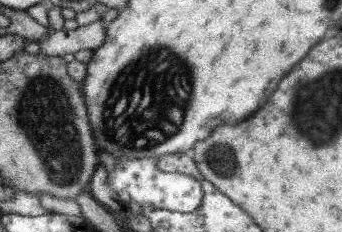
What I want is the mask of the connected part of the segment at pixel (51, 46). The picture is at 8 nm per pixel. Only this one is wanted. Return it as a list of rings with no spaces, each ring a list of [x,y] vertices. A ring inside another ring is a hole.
[[[102,19],[93,20],[87,26],[78,26],[73,30],[52,30],[40,44],[40,53],[47,56],[61,56],[75,54],[79,50],[95,50],[103,44],[106,28]]]

